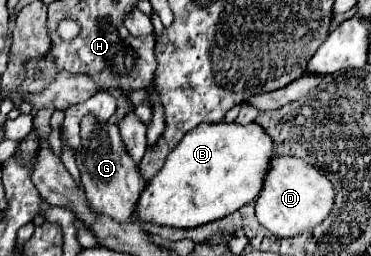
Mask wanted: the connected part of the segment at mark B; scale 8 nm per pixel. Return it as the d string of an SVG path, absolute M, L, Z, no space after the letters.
M202 123L182 137L162 169L146 183L134 215L144 223L174 229L192 229L232 215L258 197L270 159L272 139L260 125Z

